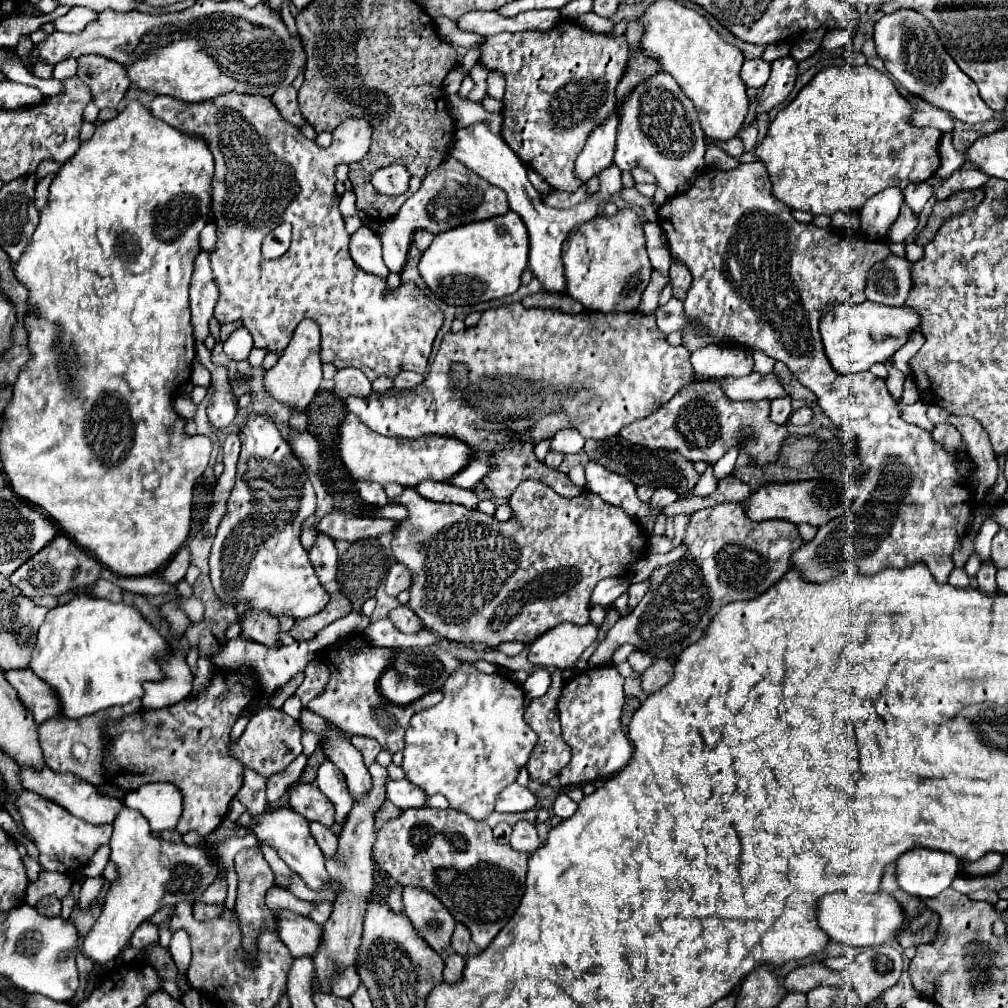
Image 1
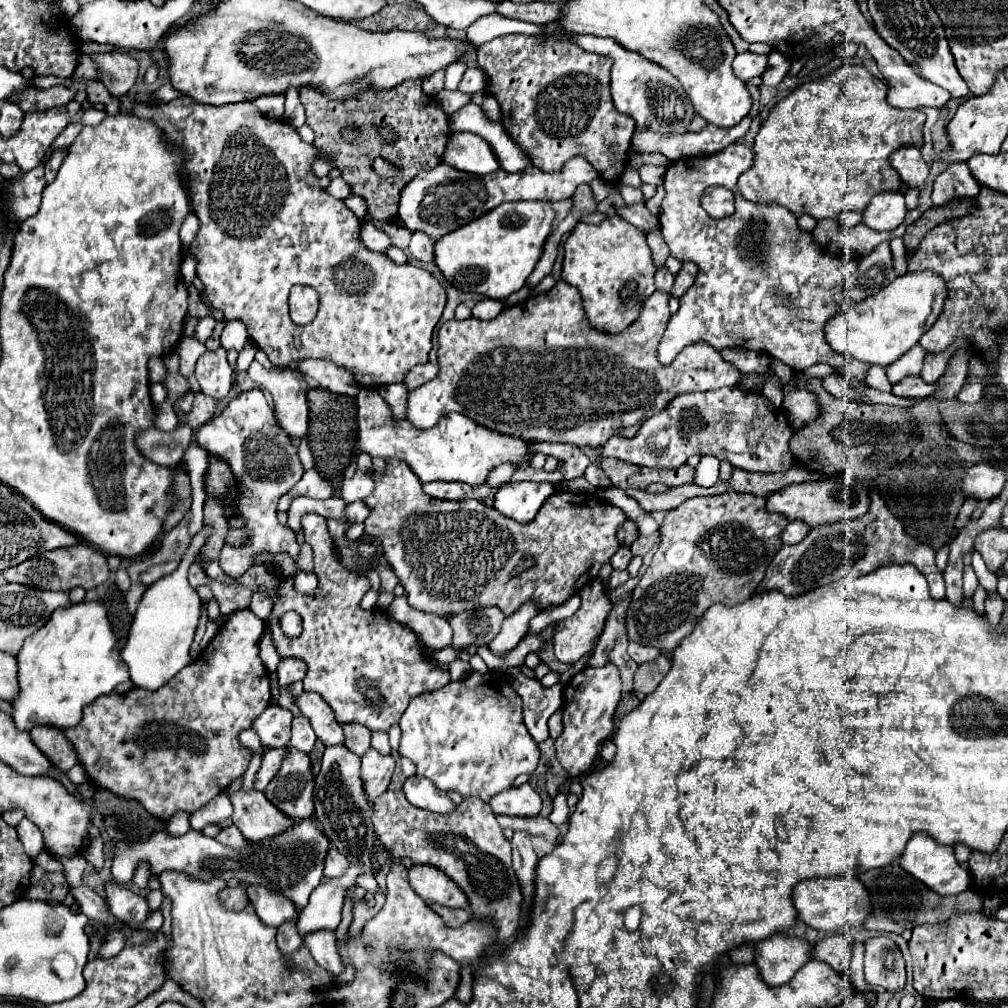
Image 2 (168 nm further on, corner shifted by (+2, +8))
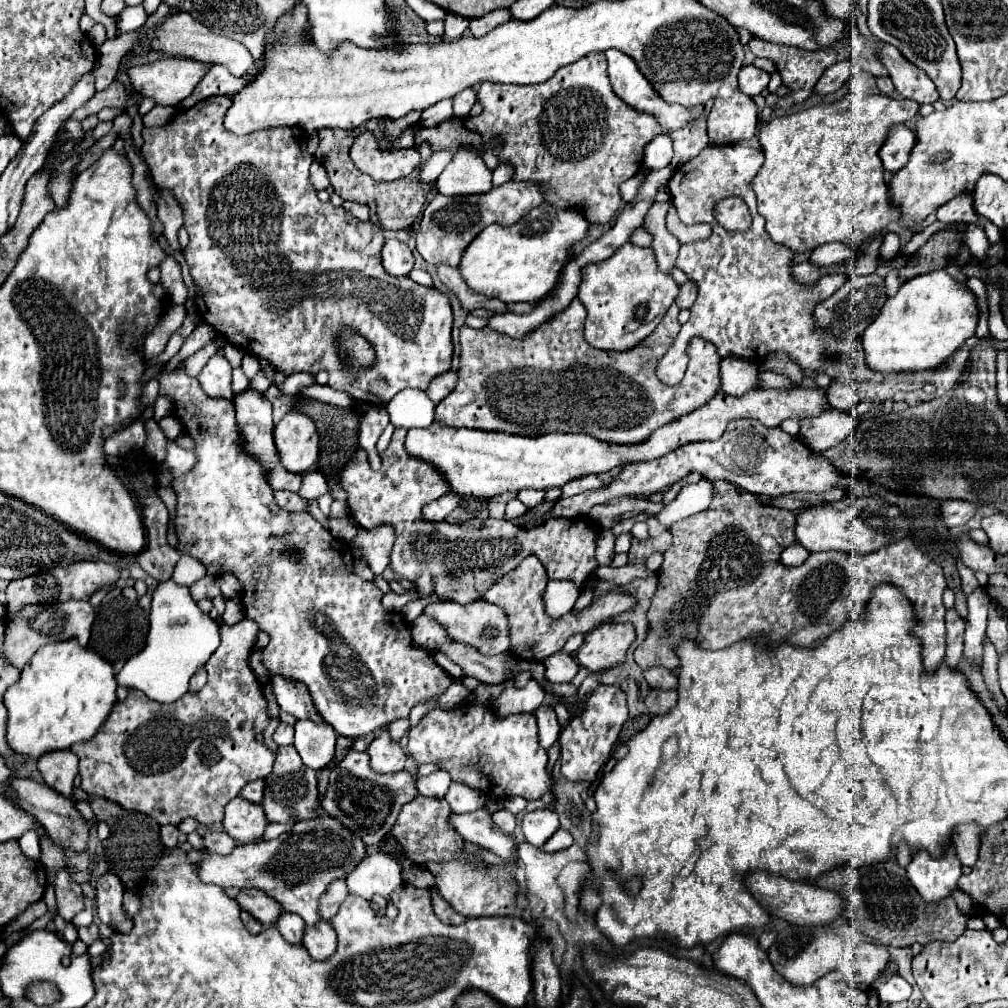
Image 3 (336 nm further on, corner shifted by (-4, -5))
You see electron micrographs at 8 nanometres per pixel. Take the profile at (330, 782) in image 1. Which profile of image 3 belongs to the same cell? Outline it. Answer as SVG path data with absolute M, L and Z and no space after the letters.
M351 750L331 772L329 788L323 796L323 808L329 816L341 820L349 830L361 834L367 846L377 846L383 836L393 828L401 808L415 798L415 780L409 770L401 772L375 772L369 766L367 752Z

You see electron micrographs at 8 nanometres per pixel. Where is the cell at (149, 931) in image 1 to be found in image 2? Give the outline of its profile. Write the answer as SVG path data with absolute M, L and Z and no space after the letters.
M107 881L107 903L111 913L129 927L139 927L149 917L147 899L129 889L117 887L113 881Z

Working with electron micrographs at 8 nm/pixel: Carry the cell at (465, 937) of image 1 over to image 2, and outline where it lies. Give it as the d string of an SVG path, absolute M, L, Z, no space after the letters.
M431 905L433 909L437 909L437 913L443 917L443 921L449 927L461 927L471 919L471 913L467 909L449 909L449 907L439 907L439 905Z

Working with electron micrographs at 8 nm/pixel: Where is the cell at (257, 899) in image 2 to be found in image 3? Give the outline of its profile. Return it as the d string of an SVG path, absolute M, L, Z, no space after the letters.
M241 890L237 896L235 896L235 902L239 904L241 910L247 910L253 918L257 918L261 924L273 924L279 914L281 914L281 908L277 906L277 902L273 902L271 898L267 898L265 892L261 890Z

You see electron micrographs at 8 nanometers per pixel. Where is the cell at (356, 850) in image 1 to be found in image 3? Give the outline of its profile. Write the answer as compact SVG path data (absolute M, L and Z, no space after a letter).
M381 728L375 734L375 740L367 748L371 756L371 766L381 772L397 772L405 768L407 752L399 746L399 742L393 742L389 736L389 728Z

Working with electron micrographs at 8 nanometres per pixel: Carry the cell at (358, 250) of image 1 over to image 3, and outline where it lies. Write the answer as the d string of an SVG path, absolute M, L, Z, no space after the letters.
M395 238L385 242L381 250L381 258L383 258L385 272L391 276L407 276L413 268L413 252L405 242Z

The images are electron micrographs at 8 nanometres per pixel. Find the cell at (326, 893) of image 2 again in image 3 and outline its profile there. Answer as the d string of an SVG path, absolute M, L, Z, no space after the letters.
M369 850L367 858L347 876L347 888L369 902L387 898L399 884L403 884L403 866L393 854L379 850Z

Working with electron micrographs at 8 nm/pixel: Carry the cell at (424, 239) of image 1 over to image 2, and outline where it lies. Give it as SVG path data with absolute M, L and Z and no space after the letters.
M415 231L411 237L411 243L409 243L411 257L419 259L421 263L431 263L433 261L433 243L435 241L427 233Z

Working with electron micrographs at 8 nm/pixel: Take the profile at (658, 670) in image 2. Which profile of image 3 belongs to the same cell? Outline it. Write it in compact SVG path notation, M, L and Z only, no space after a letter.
M651 690L647 700L645 700L645 704L647 704L651 714L663 716L663 714L667 714L677 704L677 692L673 692L673 690L667 690L667 692Z

